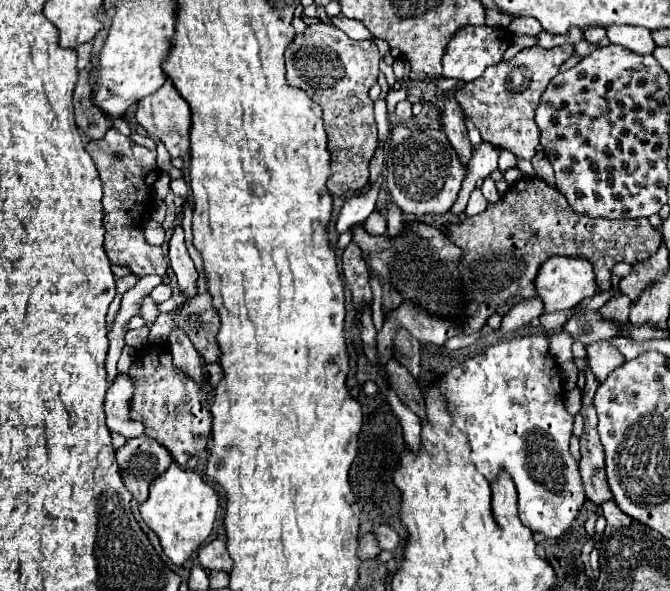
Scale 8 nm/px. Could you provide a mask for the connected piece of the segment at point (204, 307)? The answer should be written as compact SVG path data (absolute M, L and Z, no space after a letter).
M209 293L197 295L193 301L181 305L175 313L161 313L151 327L149 341L163 343L175 327L181 327L189 335L205 363L219 363L221 351L215 339L219 331L219 315L211 305Z

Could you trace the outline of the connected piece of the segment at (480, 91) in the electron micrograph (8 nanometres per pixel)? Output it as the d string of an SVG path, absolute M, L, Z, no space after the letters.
M539 45L531 47L531 49L523 49L519 51L513 59L509 61L501 61L497 65L491 65L489 69L485 69L485 73L481 75L481 79L473 81L473 83L465 83L463 89L455 91L455 97L459 101L459 105L463 107L465 115L475 123L475 127L479 129L483 141L499 147L499 149L507 149L511 153L515 153L521 159L531 159L535 155L535 149L539 145L539 129L535 125L535 109L539 105L539 99L543 95L543 91L547 89L549 81L559 73L559 67L575 53L573 45L561 45L555 49L543 49Z

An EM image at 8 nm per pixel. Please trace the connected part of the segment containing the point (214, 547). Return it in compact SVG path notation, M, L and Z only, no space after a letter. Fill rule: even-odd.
M217 539L201 547L199 563L205 569L217 569L217 571L225 571L225 573L229 573L229 569L233 567L233 561L231 561L231 557L227 553L225 543L217 541Z

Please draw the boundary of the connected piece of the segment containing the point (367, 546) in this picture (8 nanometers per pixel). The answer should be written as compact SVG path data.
M367 533L359 539L359 561L367 561L371 557L375 557L381 549L377 547L377 541L373 537L373 533Z

